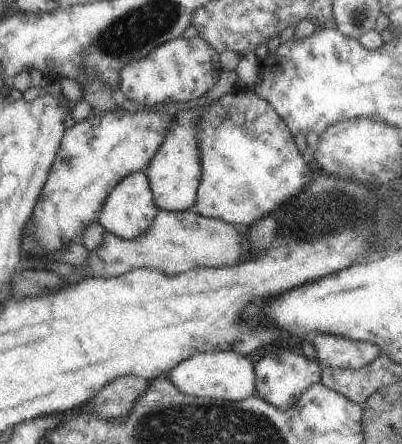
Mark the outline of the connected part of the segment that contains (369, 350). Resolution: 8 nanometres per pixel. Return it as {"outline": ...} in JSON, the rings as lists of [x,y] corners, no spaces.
{"outline":[[[317,334],[311,339],[315,361],[325,368],[360,368],[371,363],[380,349],[371,342],[360,342],[331,334]]]}

